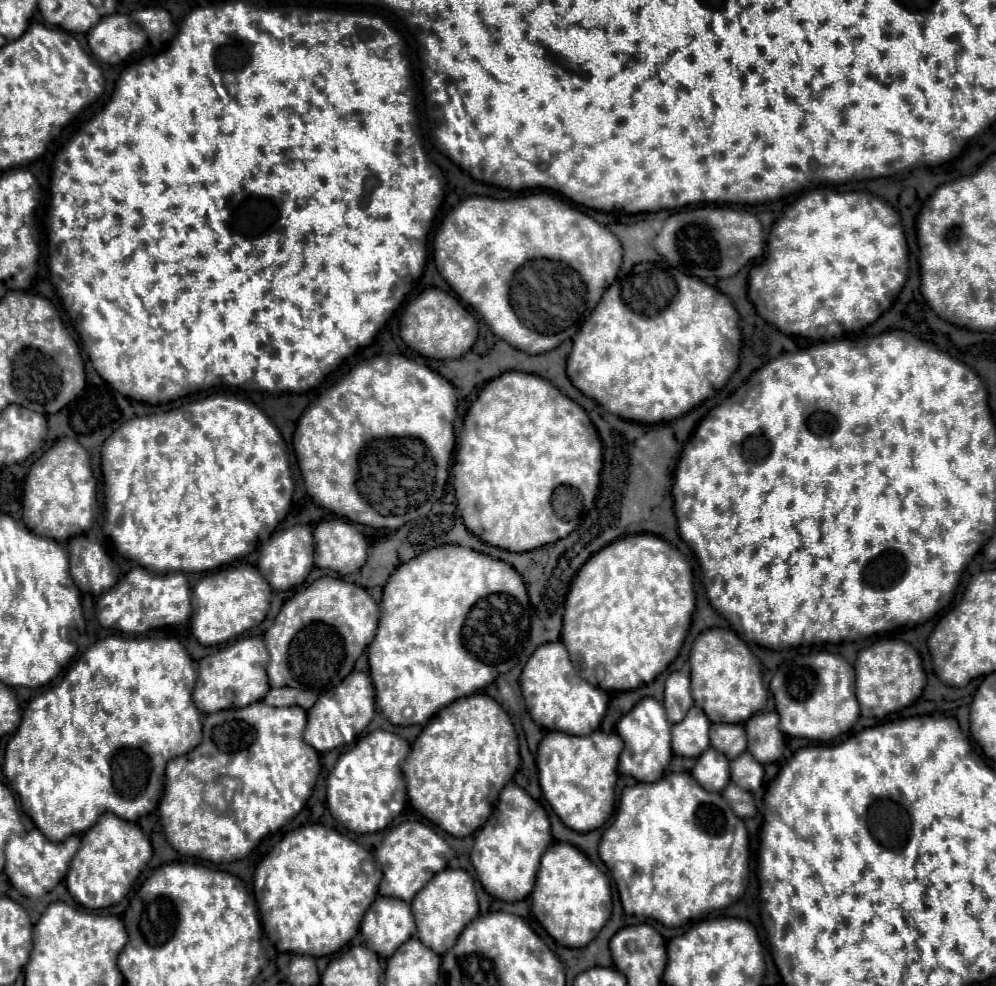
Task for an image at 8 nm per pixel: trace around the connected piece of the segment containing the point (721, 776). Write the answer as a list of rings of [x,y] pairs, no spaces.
[[[710,747],[698,757],[698,761],[692,769],[692,777],[696,777],[696,781],[700,781],[700,785],[704,785],[704,789],[720,793],[730,781],[728,759],[724,757],[724,753]]]

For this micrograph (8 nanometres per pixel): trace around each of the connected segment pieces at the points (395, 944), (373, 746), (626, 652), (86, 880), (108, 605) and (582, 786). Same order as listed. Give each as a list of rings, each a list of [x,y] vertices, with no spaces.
[[[378,897],[360,927],[366,945],[382,957],[390,957],[416,933],[410,903],[396,897]]]
[[[376,729],[364,735],[362,739],[358,739],[350,751],[338,757],[338,761],[334,763],[334,769],[330,771],[326,779],[326,803],[328,803],[332,817],[338,823],[342,823],[348,831],[358,833],[358,835],[376,833],[376,831],[386,829],[386,825],[408,806],[404,804],[407,803],[408,797],[407,793],[404,793],[404,781],[400,775],[400,763],[404,761],[408,751],[410,751],[410,743],[406,739],[390,731],[382,731],[382,729]]]
[[[638,533],[638,535],[632,535],[632,537],[624,537],[624,539],[618,539],[610,545],[606,545],[604,549],[600,549],[596,555],[592,555],[578,571],[576,579],[572,581],[572,587],[570,587],[570,593],[566,597],[566,607],[564,607],[564,627],[562,627],[562,643],[566,645],[568,653],[570,653],[570,659],[572,663],[576,665],[578,673],[592,685],[600,687],[600,689],[606,689],[606,691],[630,691],[630,689],[636,689],[638,685],[644,685],[644,683],[652,683],[678,655],[682,643],[684,643],[684,637],[686,637],[686,631],[690,627],[690,619],[692,619],[692,613],[694,613],[694,589],[692,589],[693,574],[688,561],[682,557],[682,553],[672,547],[668,541],[656,537],[656,535],[648,535],[648,533]]]
[[[104,813],[88,833],[82,835],[82,845],[68,869],[66,885],[70,895],[88,909],[102,909],[118,903],[132,887],[144,865],[152,857],[150,839],[136,823],[124,821],[114,813]]]
[[[134,567],[110,591],[98,599],[98,621],[106,629],[122,633],[146,633],[166,625],[180,625],[190,619],[190,587],[184,573],[156,575]]]
[[[550,731],[538,745],[536,765],[542,797],[560,817],[560,821],[580,833],[588,833],[606,823],[614,809],[616,765],[622,749],[622,741],[616,733],[592,731],[588,737],[576,737],[570,733]]]

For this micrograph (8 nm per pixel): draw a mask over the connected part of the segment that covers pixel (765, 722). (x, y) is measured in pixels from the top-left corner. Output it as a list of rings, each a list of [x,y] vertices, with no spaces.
[[[756,713],[746,723],[748,733],[748,751],[758,763],[772,763],[782,757],[786,737],[778,729],[778,713]]]

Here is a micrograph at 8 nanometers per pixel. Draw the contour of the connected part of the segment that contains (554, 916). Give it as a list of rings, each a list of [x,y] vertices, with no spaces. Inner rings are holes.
[[[550,841],[546,853],[540,859],[540,869],[530,895],[532,913],[544,925],[552,939],[564,947],[584,947],[604,927],[612,913],[608,877],[574,845]],[[608,905],[608,911],[606,911]]]

